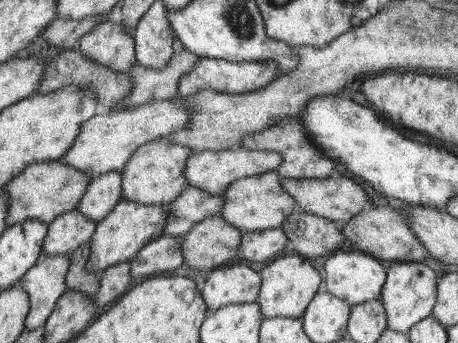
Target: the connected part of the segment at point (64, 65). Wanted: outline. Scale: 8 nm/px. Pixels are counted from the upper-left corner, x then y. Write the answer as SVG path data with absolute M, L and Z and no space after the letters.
M76 48L62 50L62 52L56 56L51 55L51 58L48 60L48 65L46 65L46 71L44 71L42 85L38 87L35 94L51 93L52 91L63 89L68 85L89 86L96 93L98 101L111 109L117 107L117 104L119 104L124 97L127 97L128 93L131 93L134 88L134 83L128 72L110 70L106 65L102 66L94 59L84 56L81 52L77 51Z

